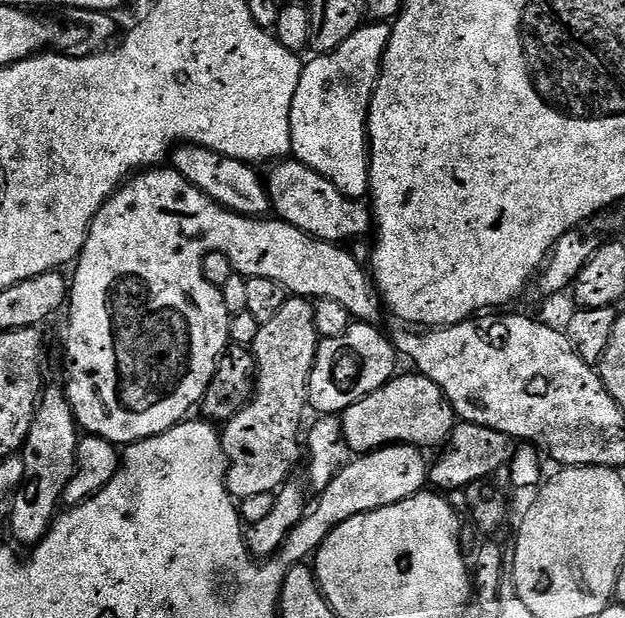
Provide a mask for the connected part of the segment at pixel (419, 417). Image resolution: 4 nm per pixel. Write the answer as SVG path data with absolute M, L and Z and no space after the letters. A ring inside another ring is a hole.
M398 374L379 390L367 394L355 406L340 413L345 441L350 453L364 454L376 448L387 448L390 444L411 444L422 450L436 449L444 445L453 432L455 413L451 402L431 382L431 378L420 374L404 376Z

